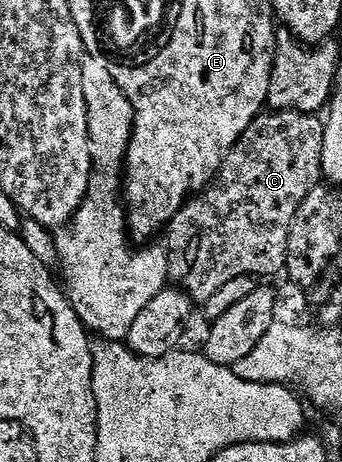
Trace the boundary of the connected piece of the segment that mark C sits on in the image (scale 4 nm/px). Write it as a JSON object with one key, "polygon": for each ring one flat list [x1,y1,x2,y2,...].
{"polygon":[[274,110,258,115,256,121,241,134,241,140,225,156,225,159,221,162,221,168,213,177,213,182,204,191,194,195,188,203,181,206,179,213,175,213,175,217,167,224,167,230,163,235,163,243,169,256,169,278,193,300,194,304,205,304,218,289,222,289,223,285,227,284,227,281,232,281,235,277,243,277,244,275,261,277,261,275,273,275,276,271,278,273,284,272,285,262,287,261,287,241,291,233,291,225,295,221,307,193,311,193,311,189,315,189,323,179,321,158,323,157,324,136,325,125,317,115]]}

